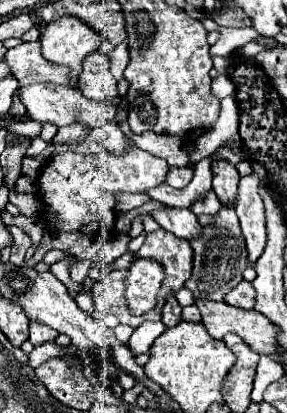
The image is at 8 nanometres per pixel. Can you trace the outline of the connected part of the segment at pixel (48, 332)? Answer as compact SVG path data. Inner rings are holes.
M30 322L30 342L34 346L40 346L44 342L52 342L54 338L58 336L56 330L52 330L50 326L44 326L44 324L38 324L38 322Z

